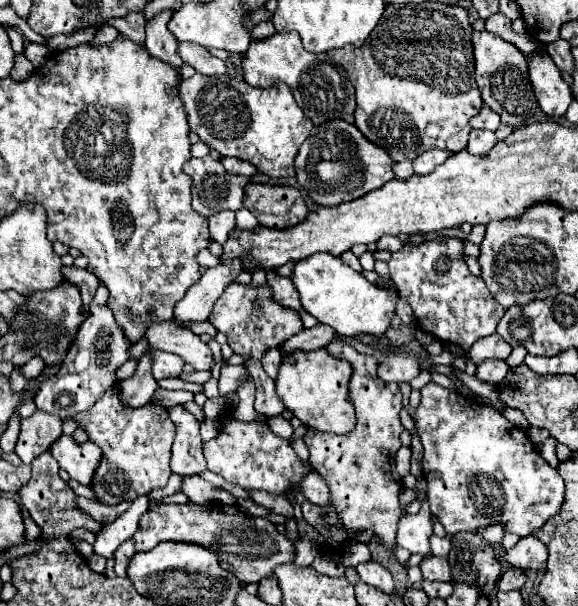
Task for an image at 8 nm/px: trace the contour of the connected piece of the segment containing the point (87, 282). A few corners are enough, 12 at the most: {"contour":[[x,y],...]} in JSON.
{"contour":[[64,268],[64,278],[82,286],[82,306],[88,312],[98,288],[88,270]]}

